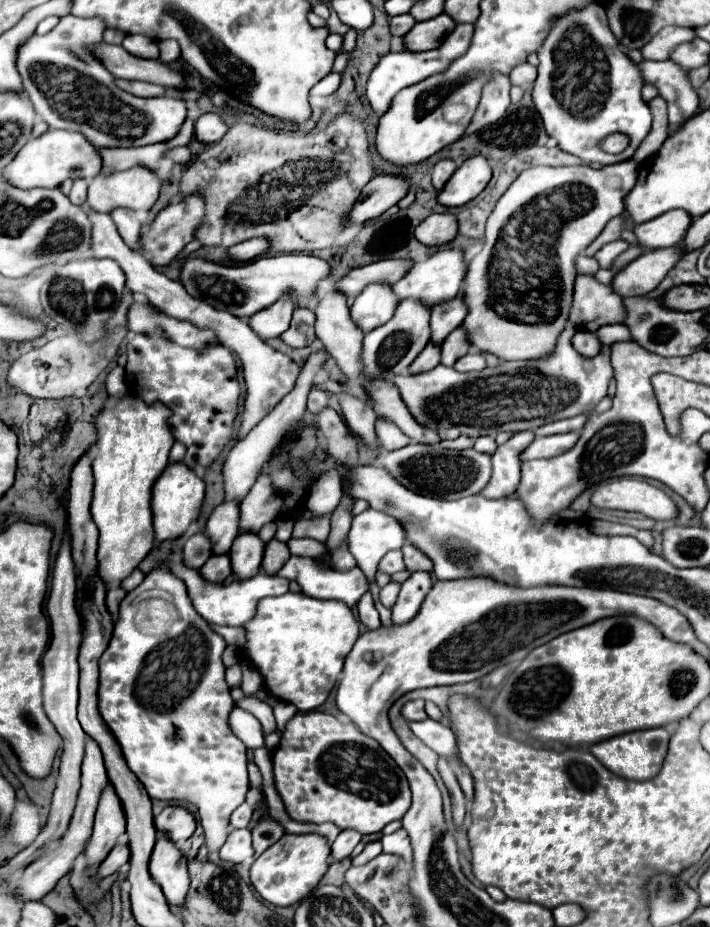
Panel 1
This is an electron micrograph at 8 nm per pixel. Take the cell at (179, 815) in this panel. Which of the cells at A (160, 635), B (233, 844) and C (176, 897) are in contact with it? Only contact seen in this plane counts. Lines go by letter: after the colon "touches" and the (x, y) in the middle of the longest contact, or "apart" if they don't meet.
A: touches (179, 803)
B: apart
C: touches (168, 836)

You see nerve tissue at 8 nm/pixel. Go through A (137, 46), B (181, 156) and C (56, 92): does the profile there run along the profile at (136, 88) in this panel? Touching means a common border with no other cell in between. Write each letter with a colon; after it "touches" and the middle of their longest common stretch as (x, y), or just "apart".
A: apart
B: apart
C: touches (137, 95)

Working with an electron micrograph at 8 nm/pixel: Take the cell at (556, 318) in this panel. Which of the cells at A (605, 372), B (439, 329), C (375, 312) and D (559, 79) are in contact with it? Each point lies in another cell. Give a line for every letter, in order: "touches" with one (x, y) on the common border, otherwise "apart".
A: touches (542, 356)
B: touches (465, 308)
C: apart
D: touches (617, 162)

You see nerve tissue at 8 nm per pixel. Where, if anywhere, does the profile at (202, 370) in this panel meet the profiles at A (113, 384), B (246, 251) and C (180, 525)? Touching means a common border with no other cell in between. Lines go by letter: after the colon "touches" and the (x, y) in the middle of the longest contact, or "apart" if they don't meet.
A: touches (125, 379)
B: apart
C: touches (191, 468)

